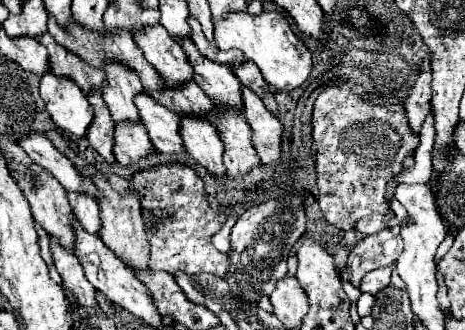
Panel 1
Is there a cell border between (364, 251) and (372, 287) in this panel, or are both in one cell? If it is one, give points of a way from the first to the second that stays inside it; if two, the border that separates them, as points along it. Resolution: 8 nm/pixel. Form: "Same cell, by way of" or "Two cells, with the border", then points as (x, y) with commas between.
Two cells, with the border (359, 288), (366, 273), (385, 266), (391, 266)

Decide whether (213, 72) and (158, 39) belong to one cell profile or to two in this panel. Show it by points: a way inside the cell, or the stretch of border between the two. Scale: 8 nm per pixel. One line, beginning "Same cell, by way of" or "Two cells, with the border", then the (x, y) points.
Two cells, with the border (174, 38), (174, 41), (182, 47), (187, 60), (190, 62), (193, 69), (192, 80)

